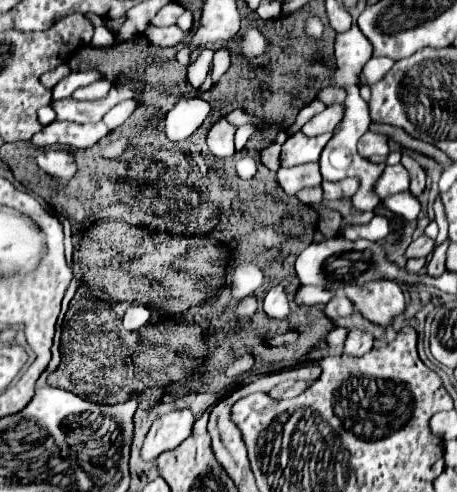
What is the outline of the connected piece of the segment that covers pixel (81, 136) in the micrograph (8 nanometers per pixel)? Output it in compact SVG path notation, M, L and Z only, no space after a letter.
M55 120L47 124L41 132L37 132L31 142L37 148L49 148L55 144L65 144L71 148L89 148L101 140L109 128L103 122L97 124L73 124L73 122L61 122Z

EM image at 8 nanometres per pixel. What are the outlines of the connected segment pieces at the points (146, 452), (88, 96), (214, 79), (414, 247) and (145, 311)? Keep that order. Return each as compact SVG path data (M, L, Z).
M189 408L159 416L153 422L151 430L147 432L147 438L145 438L145 444L141 450L143 460L147 460L147 462L155 460L161 452L177 448L185 438L191 436L193 424L195 424L195 416Z
M100 79L95 81L89 86L85 86L85 88L81 88L81 90L77 90L77 92L73 92L73 96L75 98L79 98L79 100L93 100L93 98L101 98L101 96L105 96L105 92L109 92L109 88L111 88L112 83L106 79Z
M221 48L221 50L217 50L215 56L213 56L213 66L211 66L211 84L215 86L227 70L229 70L229 50Z
M425 234L419 236L417 240L413 240L407 250L405 250L405 258L419 258L419 256L427 256L433 250L433 240L427 238Z
M129 306L123 316L125 330L139 330L149 320L149 308L147 306Z

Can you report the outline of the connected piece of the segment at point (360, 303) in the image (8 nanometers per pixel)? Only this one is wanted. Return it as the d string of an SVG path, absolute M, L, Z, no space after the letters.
M349 280L345 289L359 312L363 312L365 318L369 318L375 324L389 326L391 320L397 314L405 312L405 296L399 288L399 284L389 280L372 281L358 284Z

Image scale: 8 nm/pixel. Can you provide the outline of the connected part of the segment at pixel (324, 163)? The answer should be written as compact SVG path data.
M345 88L347 98L345 98L345 118L339 124L337 134L329 140L329 144L325 146L323 154L321 154L321 176L323 180L343 180L343 178L359 178L359 190L355 192L353 200L353 208L359 212L371 212L375 210L375 206L381 202L381 198L373 192L373 186L377 182L377 178L381 176L381 172L386 167L385 163L371 163L367 162L363 156L359 156L357 152L357 140L365 134L365 128L369 128L369 106L367 102L359 96L359 88Z

